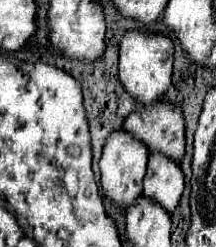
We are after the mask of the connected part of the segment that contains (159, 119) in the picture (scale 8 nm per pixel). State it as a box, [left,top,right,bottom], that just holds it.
[123,101,185,163]

